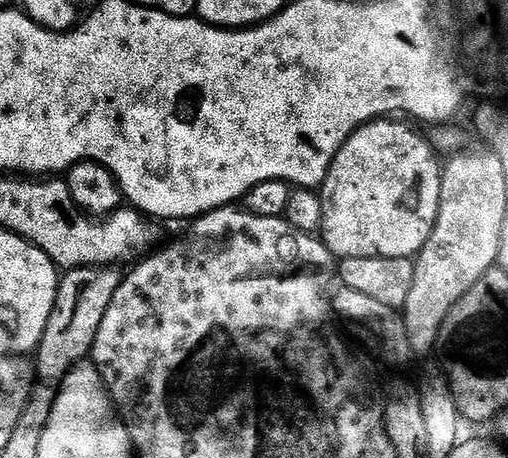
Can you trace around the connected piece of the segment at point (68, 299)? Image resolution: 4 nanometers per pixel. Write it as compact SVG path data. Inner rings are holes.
M76 267L70 270L67 270L65 274L61 276L58 280L58 291L54 295L54 308L52 313L48 317L48 325L44 329L42 334L42 340L38 342L36 348L36 356L38 355L38 360L33 360L32 367L36 372L36 378L39 381L44 381L48 385L52 385L52 389L60 390L61 383L64 381L65 377L69 372L75 367L80 361L85 360L87 356L91 354L94 350L94 342L96 341L96 333L100 329L100 321L104 321L104 313L108 309L108 305L112 305L112 297L116 293L116 289L122 284L123 276L121 274L117 275L117 270L107 269L104 267Z

